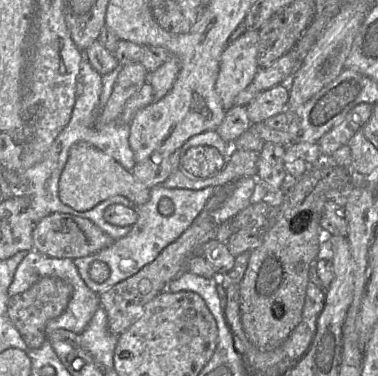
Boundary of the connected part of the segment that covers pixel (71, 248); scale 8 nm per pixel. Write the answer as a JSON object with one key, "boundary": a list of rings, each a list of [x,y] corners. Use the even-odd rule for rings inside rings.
{"boundary":[[[52,213],[38,221],[32,232],[33,249],[45,256],[74,260],[97,253],[115,241],[86,218],[67,213]]]}

